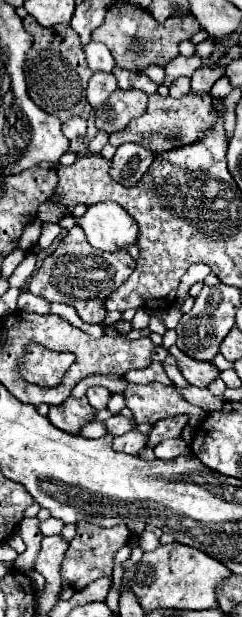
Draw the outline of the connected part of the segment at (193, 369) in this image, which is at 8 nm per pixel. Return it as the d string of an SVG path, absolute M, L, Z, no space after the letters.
M176 345L170 346L168 352L172 356L176 356L177 366L182 372L182 376L192 386L208 386L220 374L214 364L200 364L198 360L192 360L190 356L184 356L184 352L180 352Z

